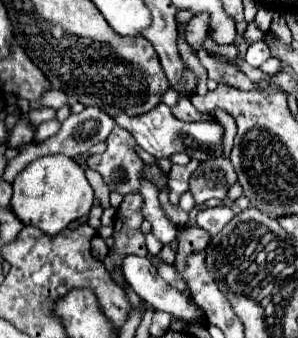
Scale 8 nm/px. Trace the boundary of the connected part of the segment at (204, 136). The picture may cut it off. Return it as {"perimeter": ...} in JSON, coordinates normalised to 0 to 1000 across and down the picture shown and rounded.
{"perimeter":[[[537,305],[523,322],[463,340],[463,346],[430,346],[416,334],[389,340],[389,370],[430,382],[456,423],[497,447],[503,459],[517,459],[523,470],[564,470],[591,453],[624,453],[631,464],[691,476],[705,464],[738,464],[745,459],[745,370],[725,364],[698,364],[698,358],[658,358],[658,364],[617,364],[604,352],[591,352],[570,328],[570,317],[557,317],[550,305]]]}

